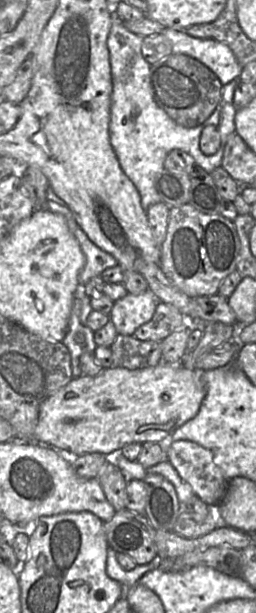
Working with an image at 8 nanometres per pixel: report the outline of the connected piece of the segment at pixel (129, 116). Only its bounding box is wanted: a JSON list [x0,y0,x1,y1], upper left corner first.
[107,16,225,209]

